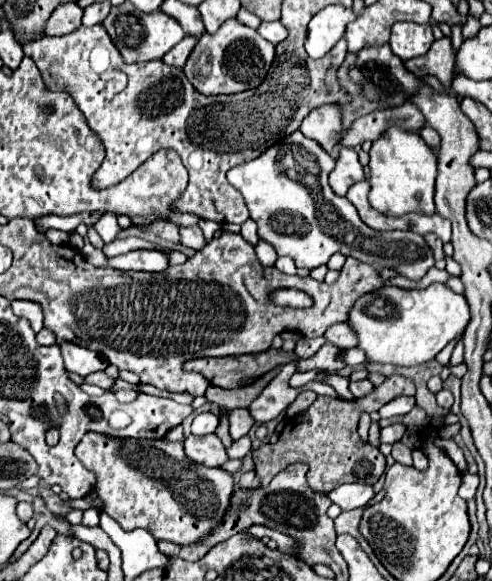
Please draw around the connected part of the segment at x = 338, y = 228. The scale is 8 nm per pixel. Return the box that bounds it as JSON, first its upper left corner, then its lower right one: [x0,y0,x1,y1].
[226,131,433,281]

